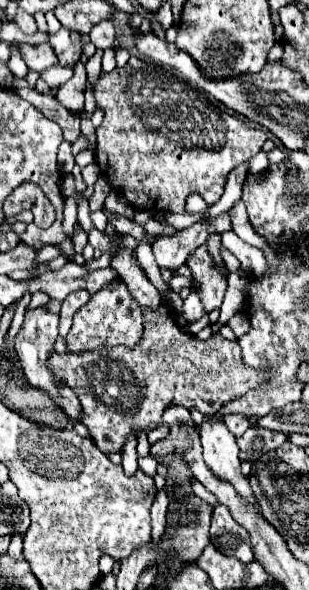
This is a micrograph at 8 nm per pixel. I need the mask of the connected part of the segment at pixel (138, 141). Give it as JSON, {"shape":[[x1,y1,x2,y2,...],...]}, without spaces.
{"shape":[[130,57,124,67,116,67,110,73,102,71,92,85,92,93,104,111,104,121,96,129,96,161,100,173,136,209,184,213,190,193,200,193,208,205,214,205,224,193,226,175,242,161,254,157,268,139,262,129,254,129,240,117,216,109,202,91,138,57]]}

